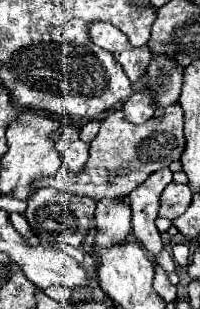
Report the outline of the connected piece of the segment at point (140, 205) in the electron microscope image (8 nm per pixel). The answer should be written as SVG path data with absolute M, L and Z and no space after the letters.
M165 168L153 172L139 186L139 190L133 190L133 194L129 194L129 204L133 210L133 234L153 256L159 256L163 252L163 240L155 228L155 218L161 192L171 180L171 170Z

